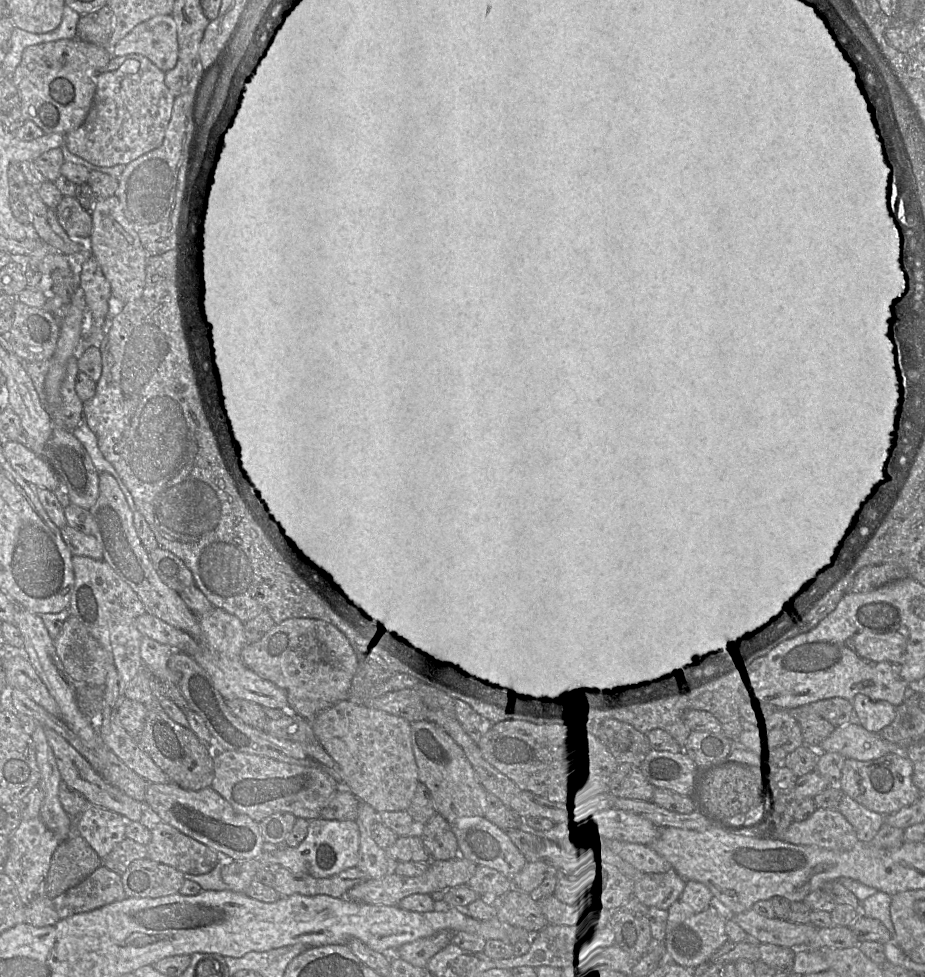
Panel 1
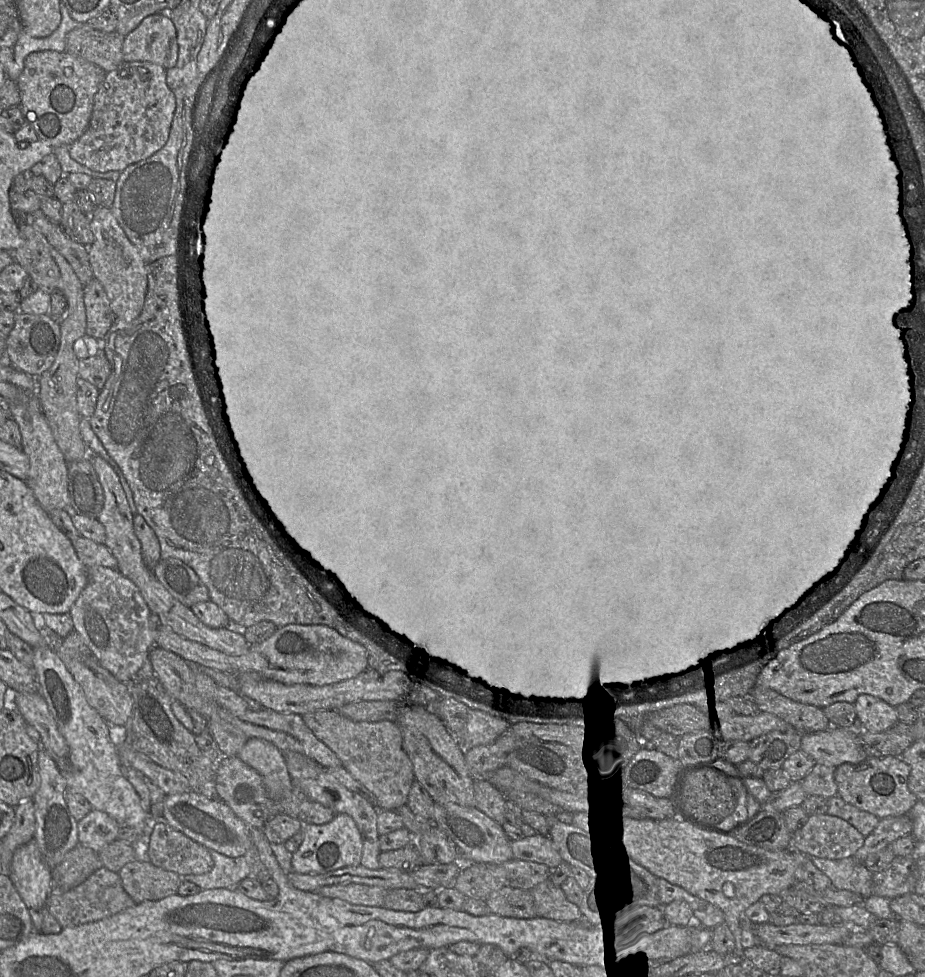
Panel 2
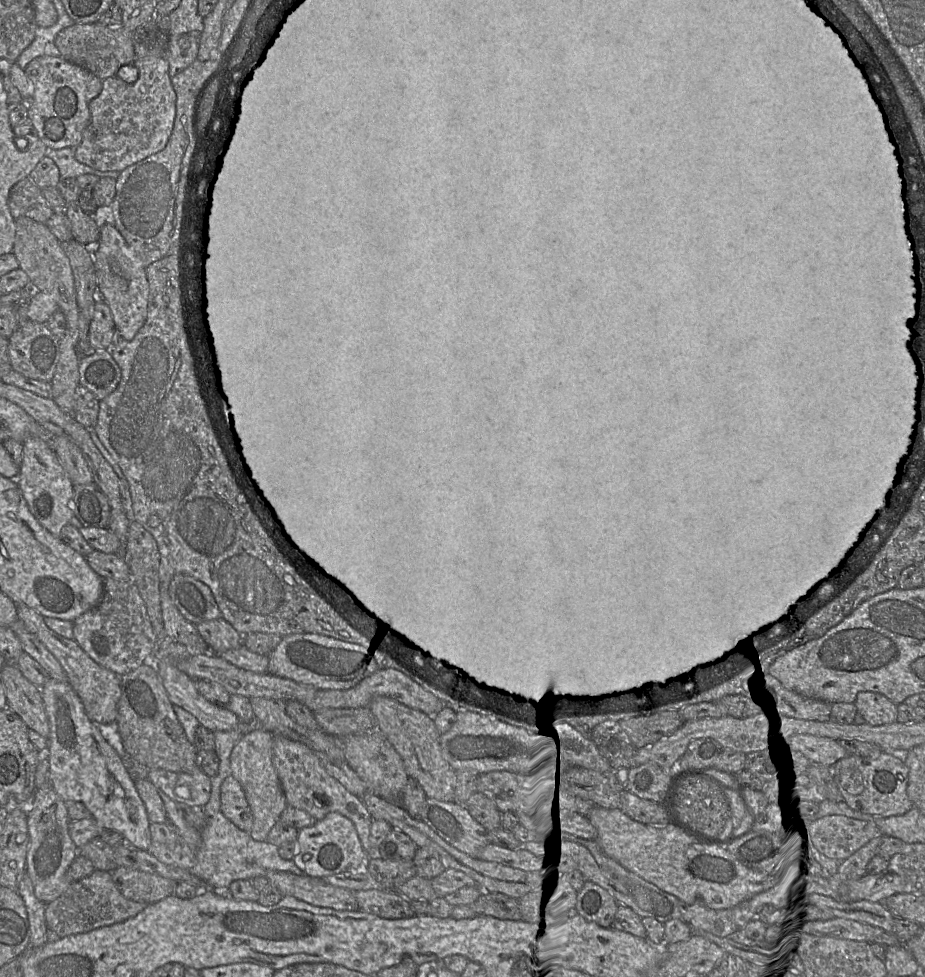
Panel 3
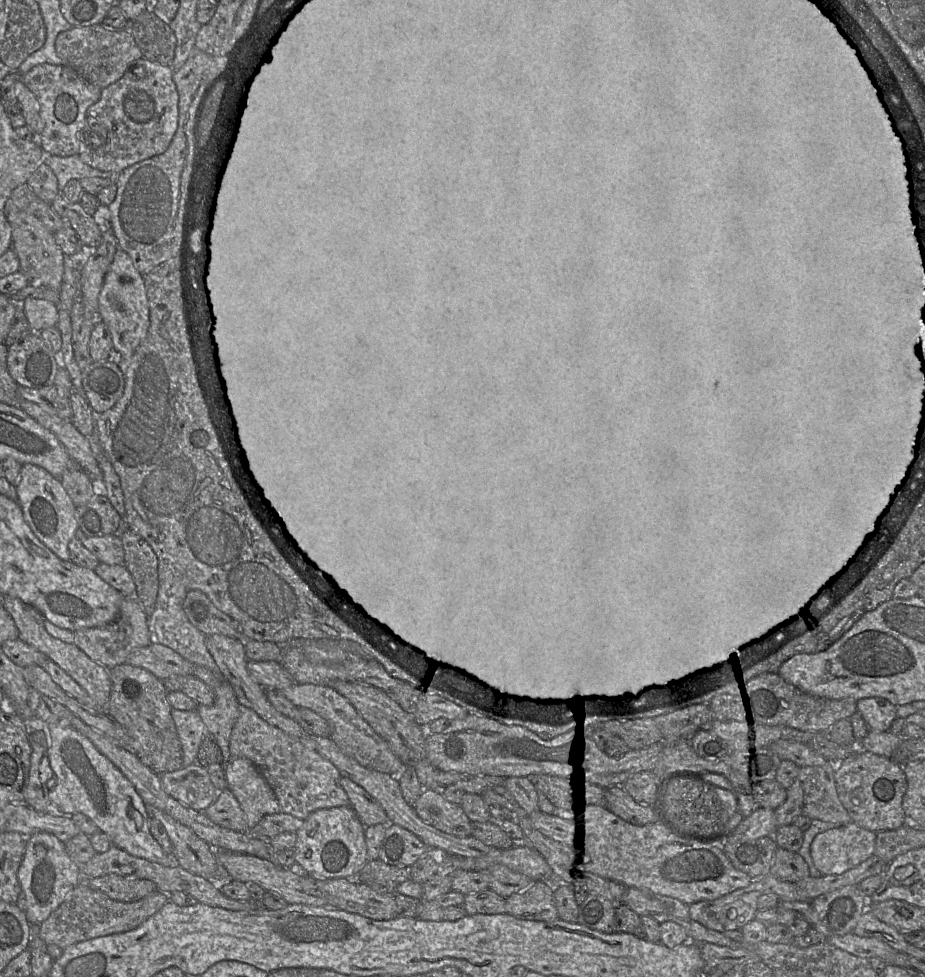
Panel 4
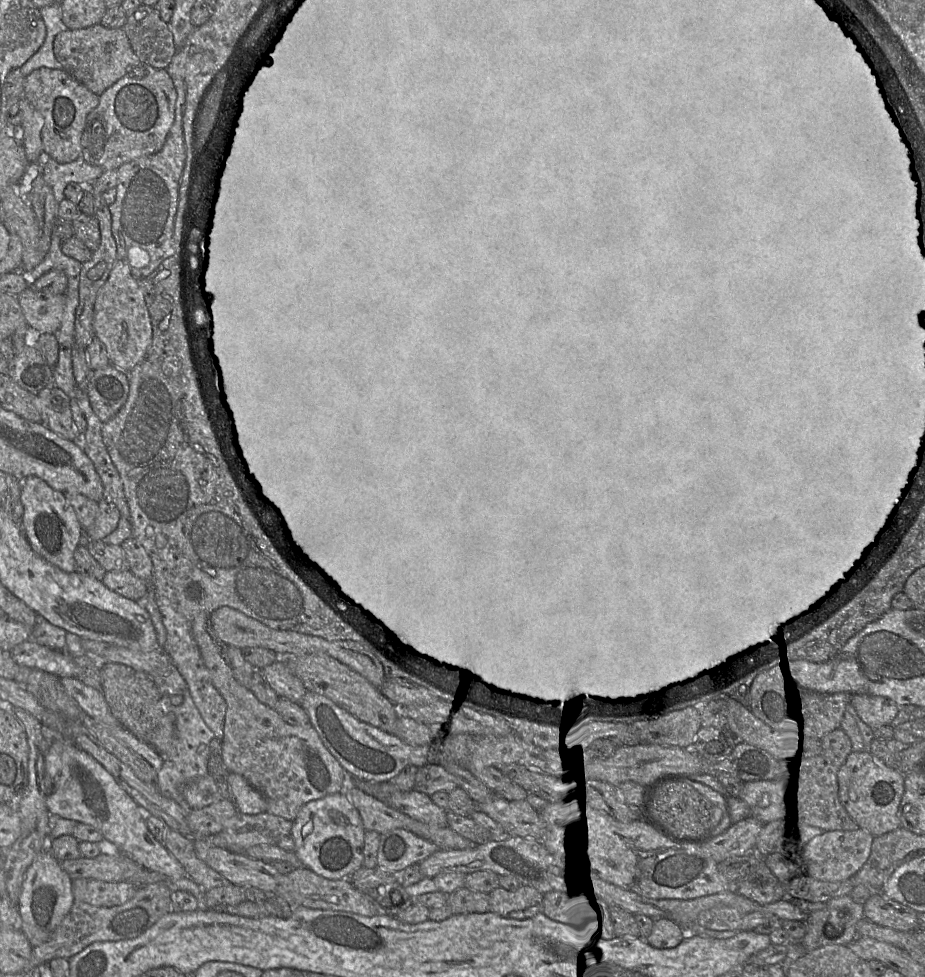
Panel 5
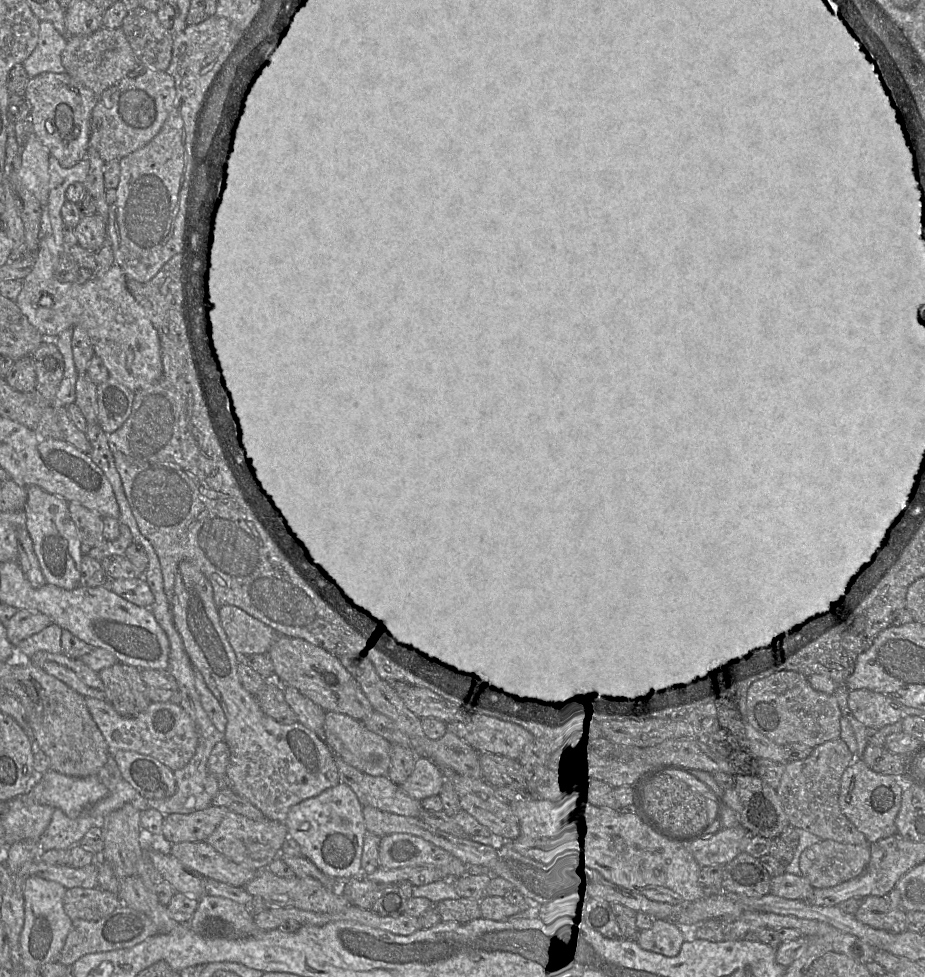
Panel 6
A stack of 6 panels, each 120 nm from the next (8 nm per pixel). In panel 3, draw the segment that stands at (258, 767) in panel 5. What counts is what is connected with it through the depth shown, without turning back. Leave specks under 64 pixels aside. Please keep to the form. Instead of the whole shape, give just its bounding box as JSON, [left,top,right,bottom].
[272,734,373,858]

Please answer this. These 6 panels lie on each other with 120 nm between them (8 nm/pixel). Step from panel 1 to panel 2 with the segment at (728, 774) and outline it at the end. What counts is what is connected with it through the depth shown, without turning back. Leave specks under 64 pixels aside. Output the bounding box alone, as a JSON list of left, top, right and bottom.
[682,768,763,831]

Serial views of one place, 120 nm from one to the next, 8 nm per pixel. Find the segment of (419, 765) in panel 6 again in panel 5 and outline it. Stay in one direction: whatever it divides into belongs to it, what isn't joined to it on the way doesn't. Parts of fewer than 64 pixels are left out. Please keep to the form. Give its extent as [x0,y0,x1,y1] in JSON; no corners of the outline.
[414,763,457,796]

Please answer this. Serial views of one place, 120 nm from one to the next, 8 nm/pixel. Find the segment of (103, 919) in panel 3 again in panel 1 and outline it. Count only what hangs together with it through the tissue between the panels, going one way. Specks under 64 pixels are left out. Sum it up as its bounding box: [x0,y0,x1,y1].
[52,866,126,919]

